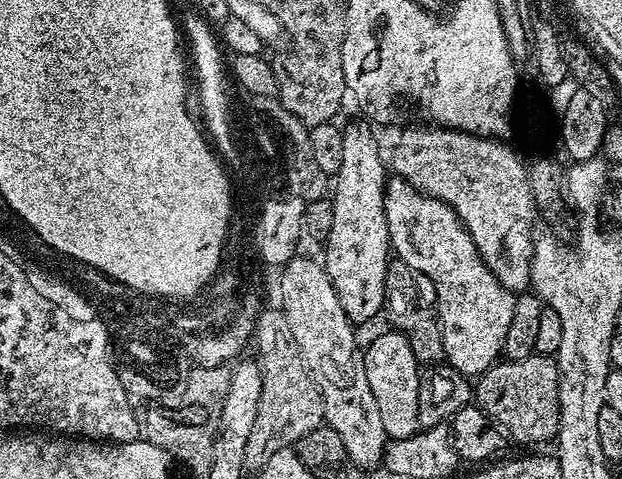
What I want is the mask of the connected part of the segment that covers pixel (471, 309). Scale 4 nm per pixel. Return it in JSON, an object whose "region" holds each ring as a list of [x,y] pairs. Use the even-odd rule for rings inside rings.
{"region":[[[392,176],[387,182],[385,191],[385,219],[391,236],[391,247],[394,256],[400,261],[409,263],[420,278],[435,284],[434,304],[437,306],[439,321],[443,325],[443,356],[446,364],[468,379],[475,379],[486,369],[500,360],[505,335],[509,335],[509,323],[513,323],[516,294],[505,286],[489,271],[481,259],[473,239],[464,229],[461,219],[443,201],[417,191],[408,181]]]}

